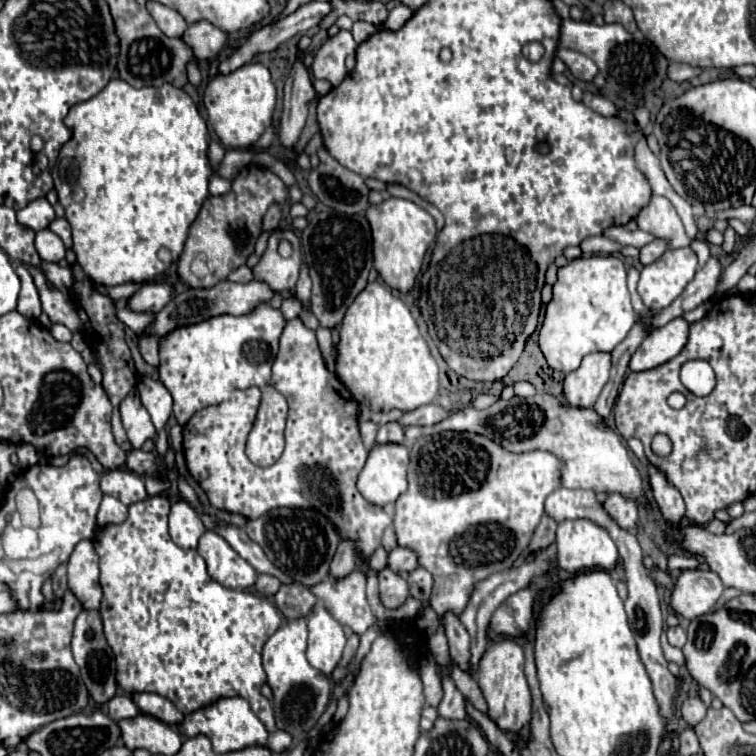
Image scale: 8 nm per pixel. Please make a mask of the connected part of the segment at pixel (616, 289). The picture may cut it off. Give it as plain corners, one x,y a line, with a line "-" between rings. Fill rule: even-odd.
591,255
573,259
569,265
561,267
557,273
557,283
553,285
553,299
547,305
545,321
539,329
539,345
551,369
561,373
571,373
581,365
581,359
589,353
611,353
633,329
637,317
631,307
631,297
627,291
627,271
623,261
613,255

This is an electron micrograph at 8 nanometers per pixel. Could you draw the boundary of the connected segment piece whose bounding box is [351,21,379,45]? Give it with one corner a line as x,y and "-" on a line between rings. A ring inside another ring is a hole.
357,21
355,25
353,25
353,29
351,29
351,35
353,35
353,39
355,39
355,43
359,45
359,43
363,43
365,39
369,39
373,33
377,33
379,29
375,27
375,25
371,25
371,23
365,23
365,21

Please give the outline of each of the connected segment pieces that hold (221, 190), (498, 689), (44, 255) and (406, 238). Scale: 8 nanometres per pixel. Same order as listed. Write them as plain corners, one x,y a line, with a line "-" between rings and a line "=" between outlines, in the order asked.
213,175
211,181
209,181
209,193
211,195
225,195
231,191
231,181
223,179
223,177
217,177
=
499,639
495,643
489,643
483,659
479,661
477,683
487,701
489,717
507,735
517,735
525,725
529,725
529,721
533,717
531,691
529,691
523,669
525,669
523,647
515,639
=
43,229
37,233
35,247
37,247
37,253
41,255
41,259
47,263
59,263
61,259
65,259
65,253
67,253
63,241
49,229
=
389,197
379,205
369,205
365,217
371,225
373,235
375,269
391,289
399,289
403,293
409,291
415,285
415,277
421,269
427,249
433,245
437,237
433,217
417,203
399,197

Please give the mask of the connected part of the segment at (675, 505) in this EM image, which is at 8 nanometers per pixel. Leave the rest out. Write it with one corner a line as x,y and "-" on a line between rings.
647,463
647,475
649,475
649,485
653,491
653,499
663,515
665,521
677,525
683,515
685,515
685,501
677,487
673,487
667,479
667,475
657,469
653,463

